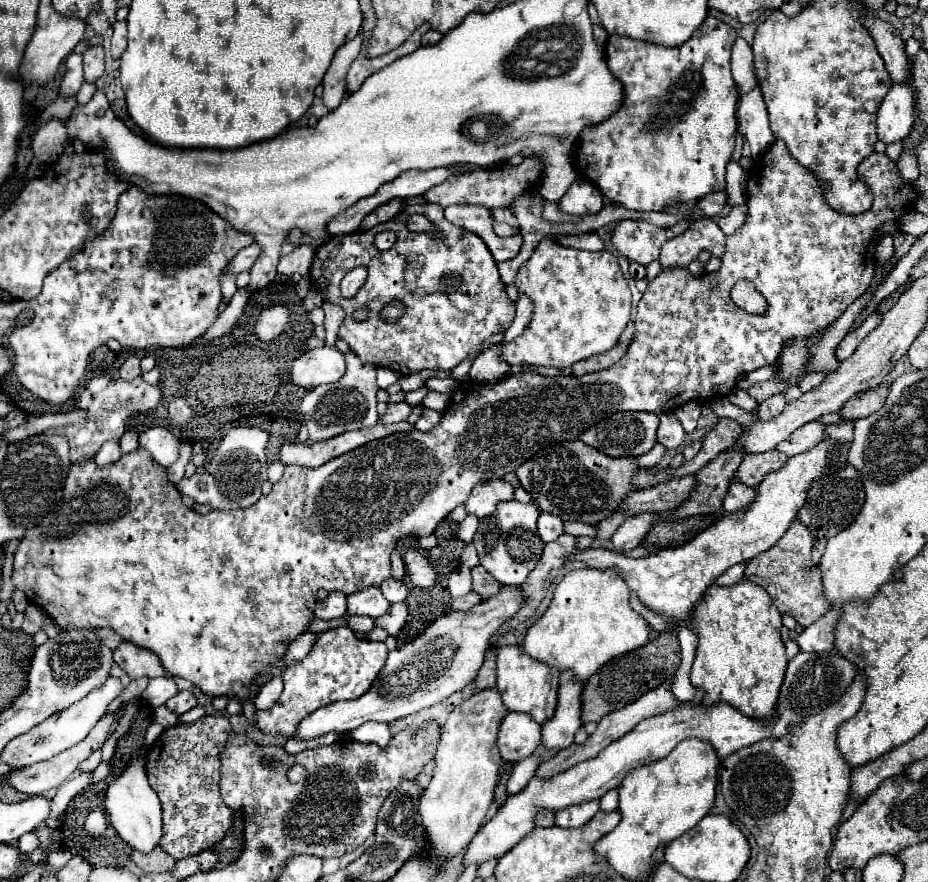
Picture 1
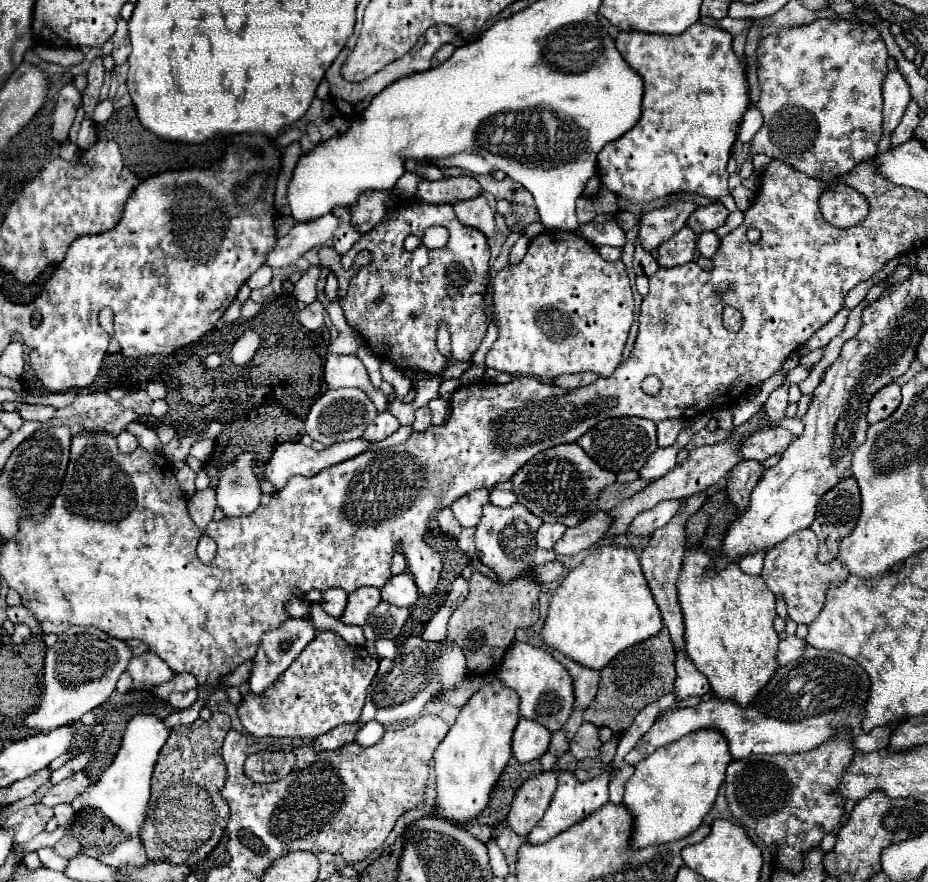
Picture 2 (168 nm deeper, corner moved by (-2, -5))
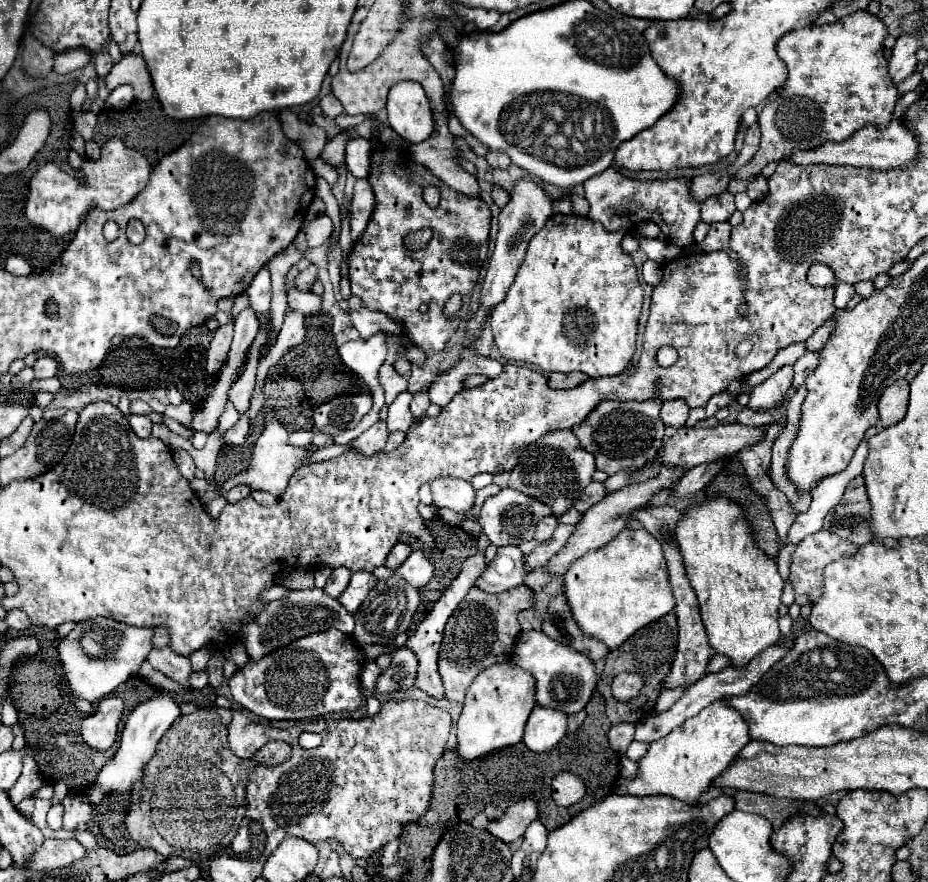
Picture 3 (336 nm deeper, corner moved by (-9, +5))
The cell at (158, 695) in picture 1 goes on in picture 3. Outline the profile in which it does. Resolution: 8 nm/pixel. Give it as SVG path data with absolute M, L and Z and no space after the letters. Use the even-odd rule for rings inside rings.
M203 648L203 650L197 650L195 654L189 656L191 660L191 666L193 666L193 672L199 672L199 670L205 670L207 668L207 660L211 658L211 648Z

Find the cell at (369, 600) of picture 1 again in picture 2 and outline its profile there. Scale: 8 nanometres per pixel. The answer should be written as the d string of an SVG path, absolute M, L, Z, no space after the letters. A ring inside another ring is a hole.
M358 588L356 592L350 592L348 604L346 604L344 614L340 616L340 622L362 626L366 622L368 614L378 606L378 602L380 602L378 588Z

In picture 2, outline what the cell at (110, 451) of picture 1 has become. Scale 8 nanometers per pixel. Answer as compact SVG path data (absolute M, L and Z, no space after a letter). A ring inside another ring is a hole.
M128 430L120 432L120 434L118 434L118 448L120 448L120 452L134 452L134 450L138 448L136 436L130 434Z

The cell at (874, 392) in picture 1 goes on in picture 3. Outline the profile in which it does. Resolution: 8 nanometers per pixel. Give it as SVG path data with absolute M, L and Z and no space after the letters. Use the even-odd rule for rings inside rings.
M897 380L891 386L887 386L883 396L879 398L881 426L887 428L899 422L907 412L907 404L909 404L909 382L907 380Z

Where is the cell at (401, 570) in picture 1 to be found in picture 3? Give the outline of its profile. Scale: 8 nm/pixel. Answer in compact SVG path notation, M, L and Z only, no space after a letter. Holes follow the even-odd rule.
M399 542L399 544L391 550L391 554L387 556L385 566L387 566L387 568L397 568L397 566L401 566L401 564L409 558L409 554L411 554L411 546L405 544L405 542Z

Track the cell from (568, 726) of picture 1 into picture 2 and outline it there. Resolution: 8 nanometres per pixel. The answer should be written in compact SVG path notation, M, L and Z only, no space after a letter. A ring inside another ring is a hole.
M552 652L550 654L570 672L570 676L574 678L574 692L576 692L576 708L586 708L592 698L596 696L598 690L598 680L600 680L600 672L594 668L584 668L582 664L576 664L574 660L568 660L568 656L564 656L562 652Z

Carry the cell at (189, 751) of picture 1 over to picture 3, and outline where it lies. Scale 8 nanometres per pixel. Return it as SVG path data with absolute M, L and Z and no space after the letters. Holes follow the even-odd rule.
M199 708L189 716L179 716L177 722L167 730L165 738L159 742L159 750L155 758L147 764L143 782L131 794L131 808L125 818L127 832L137 840L143 848L153 848L165 858L183 856L191 862L199 862L203 858L211 858L219 854L223 848L231 844L237 834L239 822L245 814L245 784L255 766L279 766L291 756L291 746L287 742L271 740L265 746L261 756L243 760L231 754L227 746L227 726L231 722L231 708Z

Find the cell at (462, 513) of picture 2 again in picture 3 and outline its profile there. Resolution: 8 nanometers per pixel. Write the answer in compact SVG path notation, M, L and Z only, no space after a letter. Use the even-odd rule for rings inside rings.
M437 478L431 482L433 502L439 508L451 508L455 512L469 512L475 504L475 488L467 480Z

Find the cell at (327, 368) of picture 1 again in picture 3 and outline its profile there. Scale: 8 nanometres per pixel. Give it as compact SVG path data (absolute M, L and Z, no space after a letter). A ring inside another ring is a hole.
M373 334L369 340L353 340L339 348L339 356L341 356L343 364L353 374L357 374L357 378L363 380L367 384L367 388L373 392L375 406L359 422L359 426L355 430L339 434L335 438L337 444L347 444L347 442L355 440L363 430L373 426L373 422L377 422L377 418L379 418L379 410L385 406L385 390L381 390L381 384L379 384L379 368L385 362L385 354L387 354L385 340L387 338L383 334Z

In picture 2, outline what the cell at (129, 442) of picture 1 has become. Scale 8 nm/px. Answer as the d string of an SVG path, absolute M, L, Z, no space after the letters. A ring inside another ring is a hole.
M130 422L130 424L126 426L126 430L128 430L128 432L132 432L132 434L138 438L138 442L140 442L140 446L142 446L144 450L156 452L156 450L160 450L160 448L162 448L162 444L160 444L160 440L158 440L156 432L154 432L152 428L144 426L142 422Z

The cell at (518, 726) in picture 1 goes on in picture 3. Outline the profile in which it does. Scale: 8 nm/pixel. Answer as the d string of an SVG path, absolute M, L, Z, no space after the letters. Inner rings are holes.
M535 706L525 726L523 742L531 752L551 750L567 730L567 716L559 710Z

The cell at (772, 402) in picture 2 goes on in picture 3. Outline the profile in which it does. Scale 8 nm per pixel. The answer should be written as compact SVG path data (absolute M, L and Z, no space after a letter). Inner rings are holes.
M793 366L779 368L771 378L767 378L763 384L753 388L749 408L751 410L773 408L775 404L779 404L787 396L791 380L793 380Z

